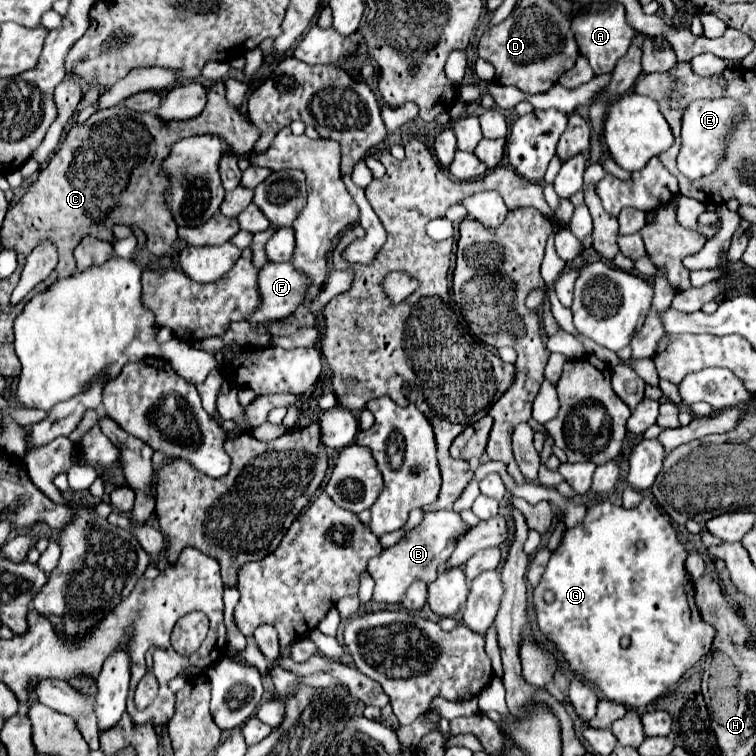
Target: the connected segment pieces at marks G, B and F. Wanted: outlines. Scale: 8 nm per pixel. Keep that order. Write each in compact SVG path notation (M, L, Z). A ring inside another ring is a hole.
M643 498L643 502L631 510L611 502L593 504L587 508L579 526L565 530L561 544L551 554L545 574L533 590L539 630L555 644L571 670L597 684L605 698L633 708L647 706L707 656L715 638L715 628L701 620L695 604L693 580L685 570L687 556L685 546L677 538L677 530L661 516L649 498ZM637 542L645 544L643 550L637 550ZM545 590L553 590L555 594L551 604L545 604L543 600ZM623 636L629 636L631 640L627 648L621 648L619 644Z
M439 510L425 514L423 522L409 530L403 540L399 540L395 546L387 548L381 556L375 556L369 560L369 574L375 580L375 602L385 604L401 604L407 588L415 580L433 582L437 578L437 570L441 564L445 564L457 544L457 540L469 532L469 526L461 520L461 516L453 510Z
M267 262L259 270L257 288L261 292L261 304L249 316L251 324L281 320L293 314L307 294L307 280L289 262Z

